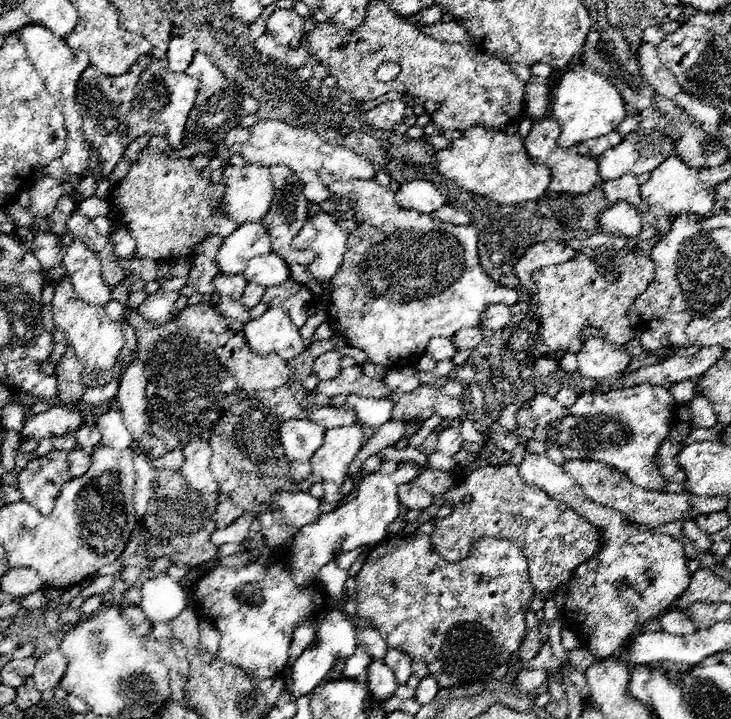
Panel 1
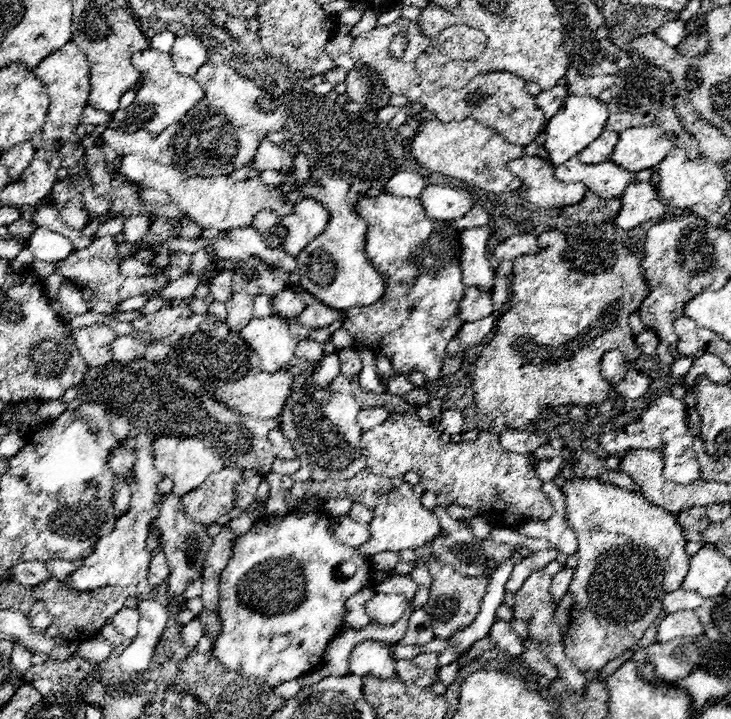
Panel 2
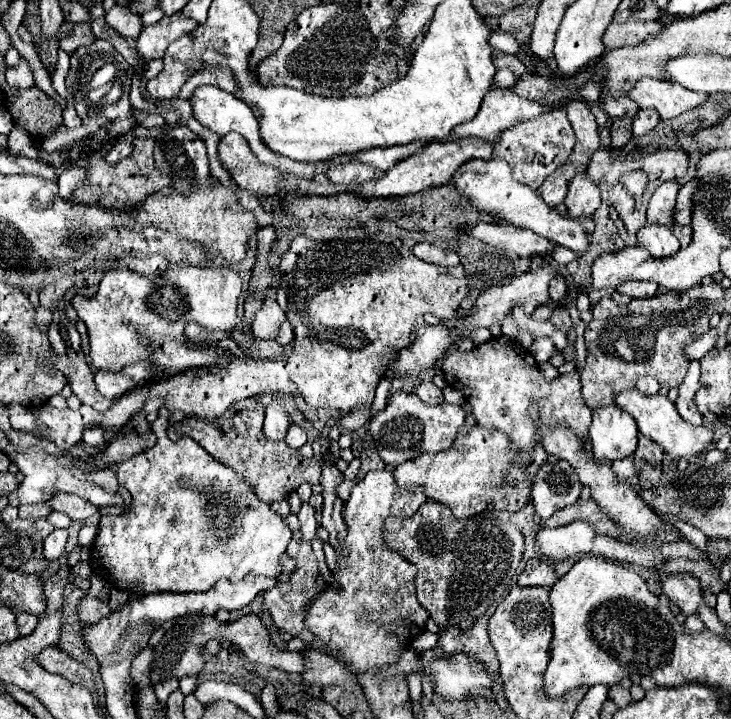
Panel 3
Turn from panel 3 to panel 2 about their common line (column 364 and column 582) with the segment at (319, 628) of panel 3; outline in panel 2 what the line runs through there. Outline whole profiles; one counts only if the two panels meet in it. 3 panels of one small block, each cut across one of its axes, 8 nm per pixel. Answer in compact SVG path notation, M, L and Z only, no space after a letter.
M572 478L560 486L566 504L566 516L578 540L578 566L570 584L574 604L570 608L570 628L564 636L566 656L582 672L596 672L610 660L622 656L632 648L648 630L648 626L662 612L664 594L678 590L690 568L690 556L686 554L686 538L682 526L672 514L652 506L640 494L632 494L624 488L602 484L596 478Z

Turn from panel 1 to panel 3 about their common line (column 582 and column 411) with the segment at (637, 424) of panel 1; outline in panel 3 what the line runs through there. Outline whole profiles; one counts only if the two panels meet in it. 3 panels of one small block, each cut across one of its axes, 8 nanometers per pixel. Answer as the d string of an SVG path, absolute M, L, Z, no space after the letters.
M396 390L394 394L390 394L386 408L370 420L370 434L378 448L380 458L388 466L396 466L404 460L414 460L424 452L442 452L450 448L456 440L458 430L464 426L464 418L466 416L460 406L446 402L438 406L428 406L414 394Z

